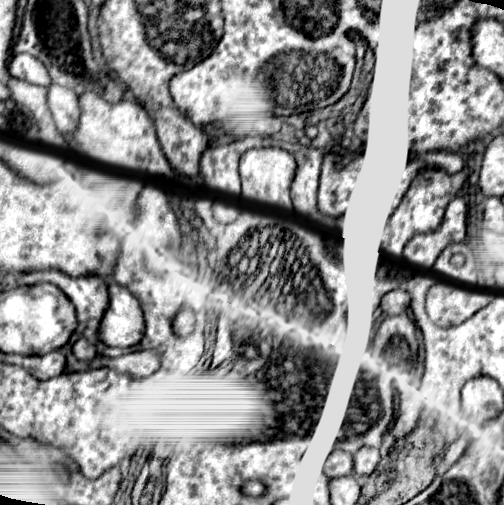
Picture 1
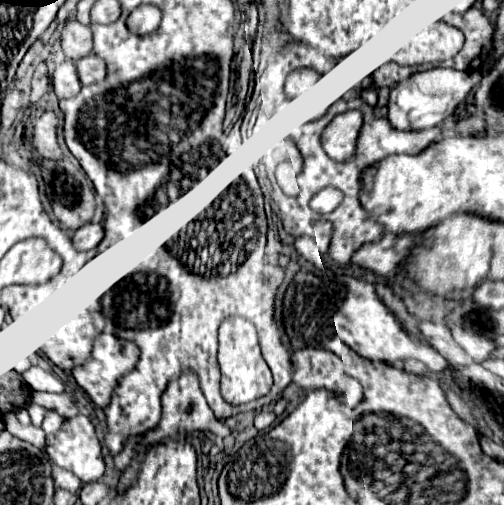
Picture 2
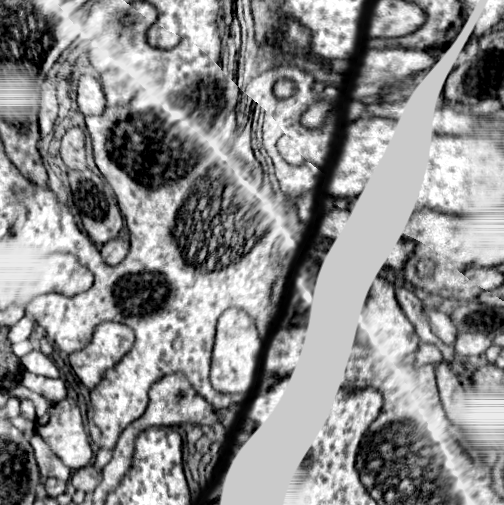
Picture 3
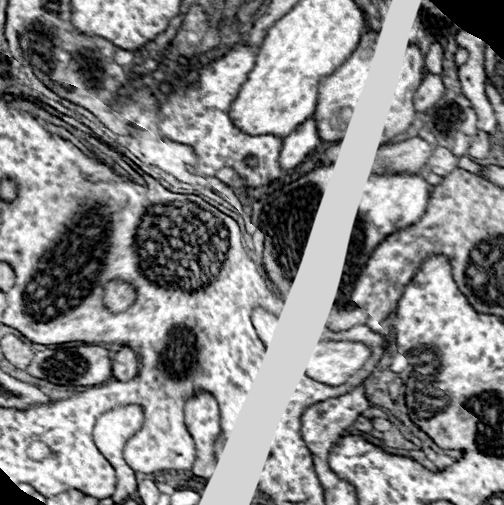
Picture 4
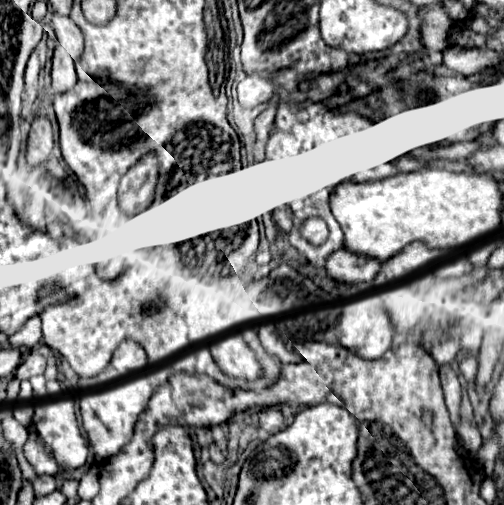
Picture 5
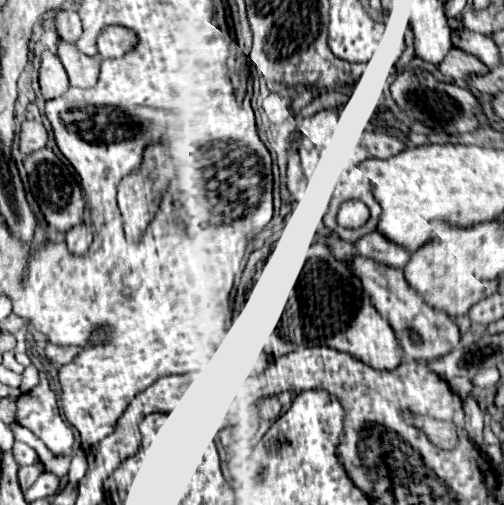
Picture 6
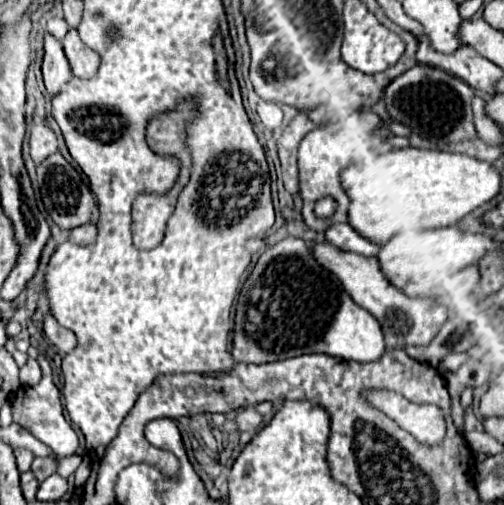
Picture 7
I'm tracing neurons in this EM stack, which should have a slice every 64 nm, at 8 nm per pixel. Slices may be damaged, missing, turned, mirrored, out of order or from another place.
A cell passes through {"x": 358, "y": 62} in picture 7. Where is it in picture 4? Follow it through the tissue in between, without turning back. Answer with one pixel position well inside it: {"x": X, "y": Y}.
{"x": 126, "y": 9}

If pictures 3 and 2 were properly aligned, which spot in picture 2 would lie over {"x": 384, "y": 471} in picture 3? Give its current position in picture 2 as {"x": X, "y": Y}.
{"x": 368, "y": 461}

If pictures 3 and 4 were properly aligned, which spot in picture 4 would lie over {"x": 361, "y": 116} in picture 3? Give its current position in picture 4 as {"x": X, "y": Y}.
{"x": 258, "y": 42}

